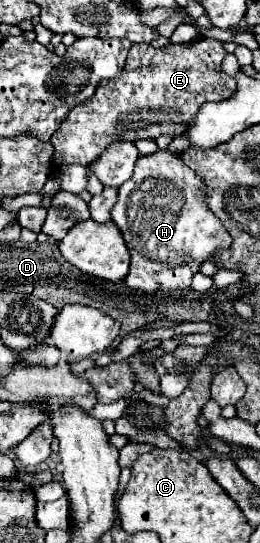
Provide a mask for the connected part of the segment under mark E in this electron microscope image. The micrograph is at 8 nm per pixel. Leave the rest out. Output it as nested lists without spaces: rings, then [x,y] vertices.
[[[199,38],[189,44],[169,44],[165,48],[153,48],[151,44],[133,44],[123,72],[113,80],[101,82],[97,92],[87,102],[75,106],[65,122],[57,128],[57,132],[53,134],[55,152],[51,162],[57,168],[65,168],[69,164],[89,166],[113,142],[137,142],[147,138],[155,140],[157,136],[185,134],[205,102],[219,102],[231,98],[231,94],[235,92],[235,80],[221,68],[225,56],[227,50],[223,48],[223,42],[215,38]]]

